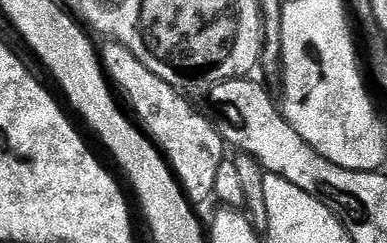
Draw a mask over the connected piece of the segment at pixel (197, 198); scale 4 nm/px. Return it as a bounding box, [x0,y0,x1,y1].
[100,41,224,205]

